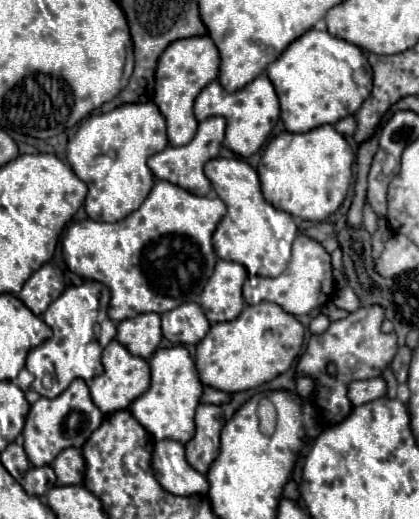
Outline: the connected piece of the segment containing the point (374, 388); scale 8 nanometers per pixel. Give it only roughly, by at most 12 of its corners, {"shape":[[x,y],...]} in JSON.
{"shape":[[380,377],[348,383],[352,407],[386,395]]}

